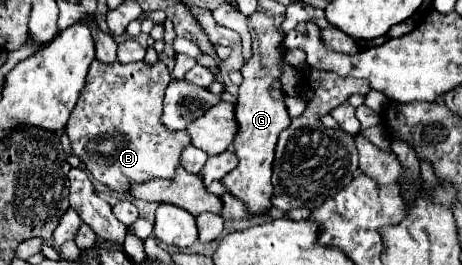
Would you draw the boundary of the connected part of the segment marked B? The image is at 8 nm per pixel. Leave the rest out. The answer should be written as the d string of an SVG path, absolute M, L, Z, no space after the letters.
M93 61L85 79L85 87L79 93L77 105L71 111L69 123L65 127L69 141L71 141L71 149L73 153L83 161L83 165L87 167L87 171L101 183L105 183L107 187L127 193L131 185L141 183L141 181L149 181L155 177L163 177L169 179L175 169L179 167L179 155L181 149L185 145L189 145L187 139L187 131L167 131L161 123L159 123L159 115L163 113L163 93L169 85L169 71L167 67L157 61L157 65L147 67L143 61L137 63L101 63L101 61Z

